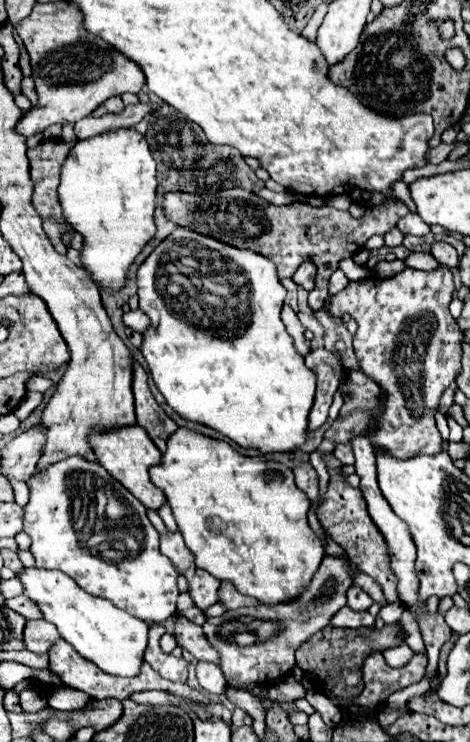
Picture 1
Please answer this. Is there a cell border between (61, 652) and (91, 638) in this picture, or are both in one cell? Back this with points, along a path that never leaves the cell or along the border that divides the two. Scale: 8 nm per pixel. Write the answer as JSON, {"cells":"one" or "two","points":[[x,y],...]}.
{"cells":"two","points":[[61,638],[70,643],[84,659],[88,659],[88,661],[97,665],[108,675],[125,678],[137,677],[145,662]]}

